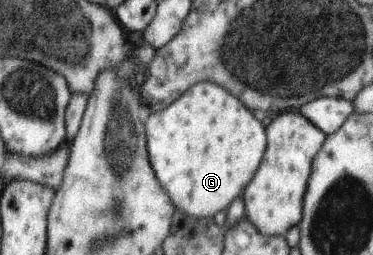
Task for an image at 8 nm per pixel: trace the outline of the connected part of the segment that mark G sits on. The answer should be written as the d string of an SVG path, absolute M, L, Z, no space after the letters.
M202 81L184 91L172 104L150 112L145 118L146 150L153 171L168 193L174 206L194 218L208 218L227 210L230 203L242 196L246 185L262 162L267 136L265 127L236 96L219 84Z

